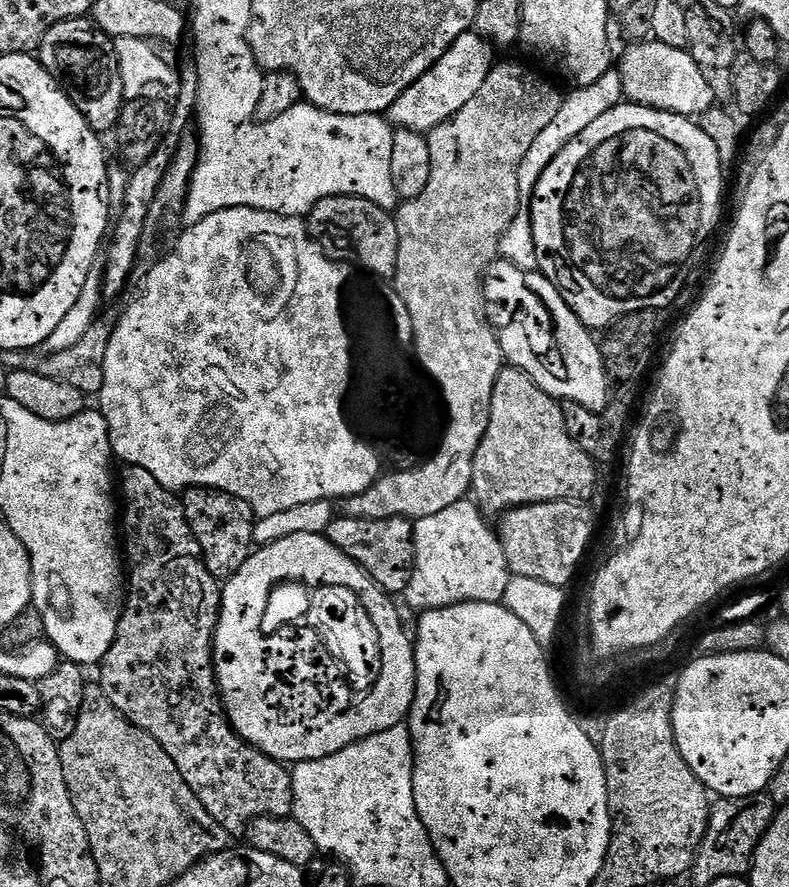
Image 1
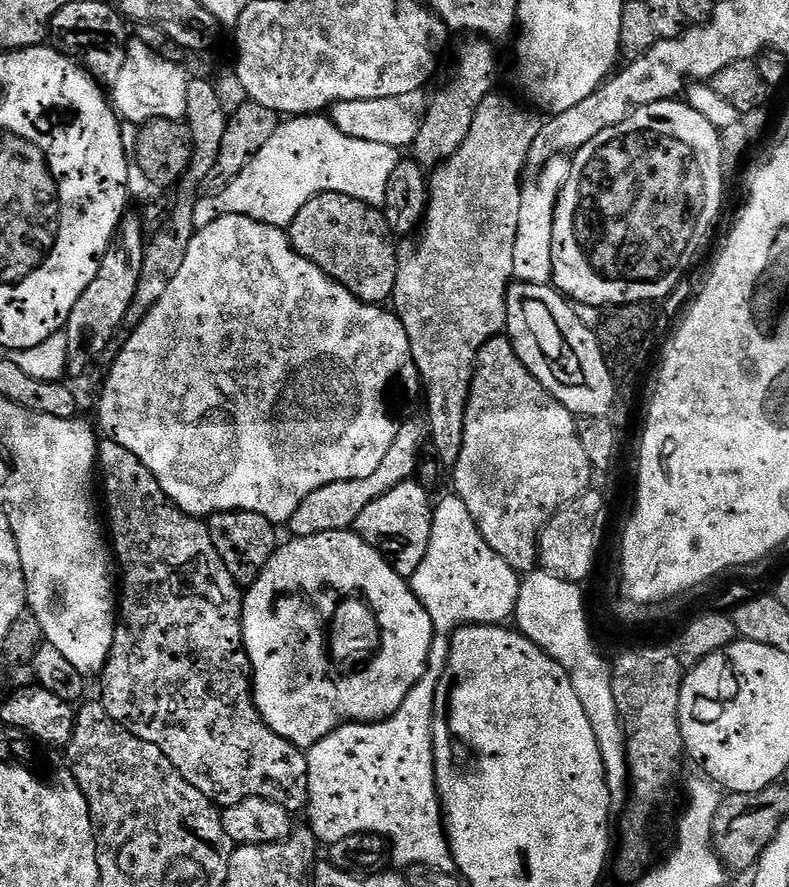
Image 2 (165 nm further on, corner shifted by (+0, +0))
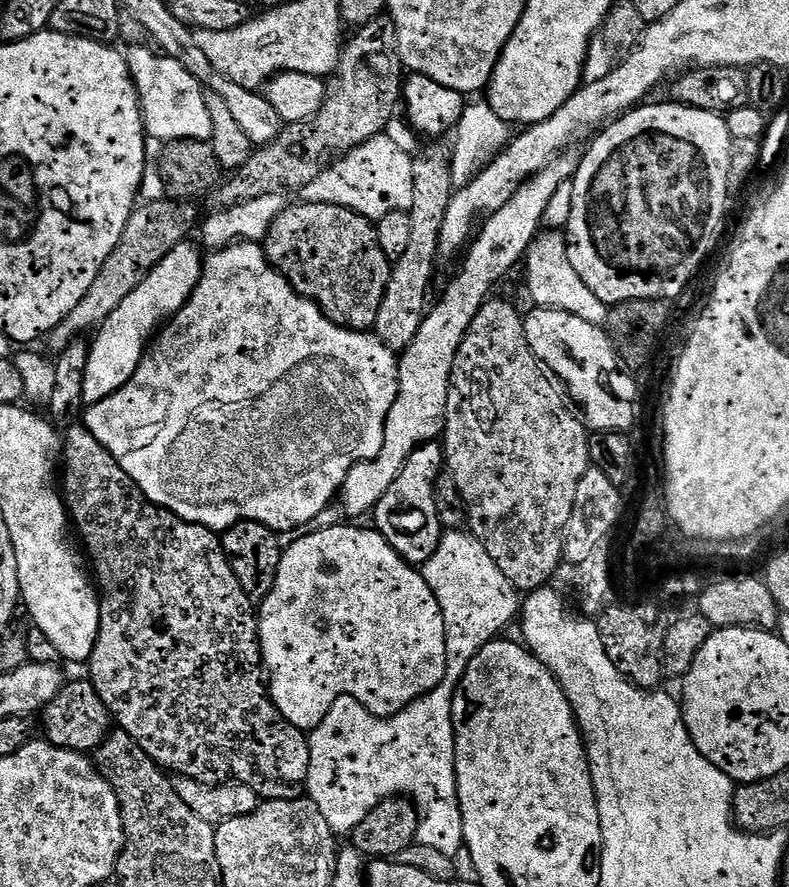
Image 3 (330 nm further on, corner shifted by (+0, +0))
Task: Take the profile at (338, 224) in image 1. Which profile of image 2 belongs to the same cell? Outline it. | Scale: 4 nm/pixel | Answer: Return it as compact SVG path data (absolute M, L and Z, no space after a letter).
M323 192L302 210L288 225L290 242L302 258L314 262L331 280L336 280L363 304L387 305L396 285L400 269L397 237L392 235L387 218L377 205L367 204L337 192Z

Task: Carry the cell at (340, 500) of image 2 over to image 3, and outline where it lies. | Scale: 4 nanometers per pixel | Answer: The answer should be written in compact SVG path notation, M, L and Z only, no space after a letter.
M576 150L561 152L541 172L531 176L516 191L514 198L506 202L506 206L491 213L479 225L463 257L465 260L460 268L460 274L449 284L444 297L433 308L431 305L427 309L422 326L418 326L418 334L414 334L414 342L410 342L410 346L404 349L399 357L398 398L394 398L394 406L390 406L390 414L386 418L382 450L374 460L363 460L360 464L355 464L346 482L340 487L338 504L345 517L364 516L367 512L369 515L382 498L382 494L390 490L390 482L398 478L410 454L416 451L418 446L431 444L443 437L450 374L458 346L470 322L478 314L478 310L482 310L484 301L493 295L492 287L519 260L521 263L527 257L528 248L542 231L544 215L554 194L561 191L575 176L580 165L581 153L572 151Z

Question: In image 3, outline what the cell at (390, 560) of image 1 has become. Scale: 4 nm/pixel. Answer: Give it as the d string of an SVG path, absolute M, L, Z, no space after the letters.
M439 443L423 444L410 454L406 466L390 482L390 490L382 494L382 498L374 509L374 527L376 531L394 546L397 554L413 566L422 566L438 550L438 542L442 529L438 522L438 510L434 502L436 480L445 471L446 461L444 449Z

